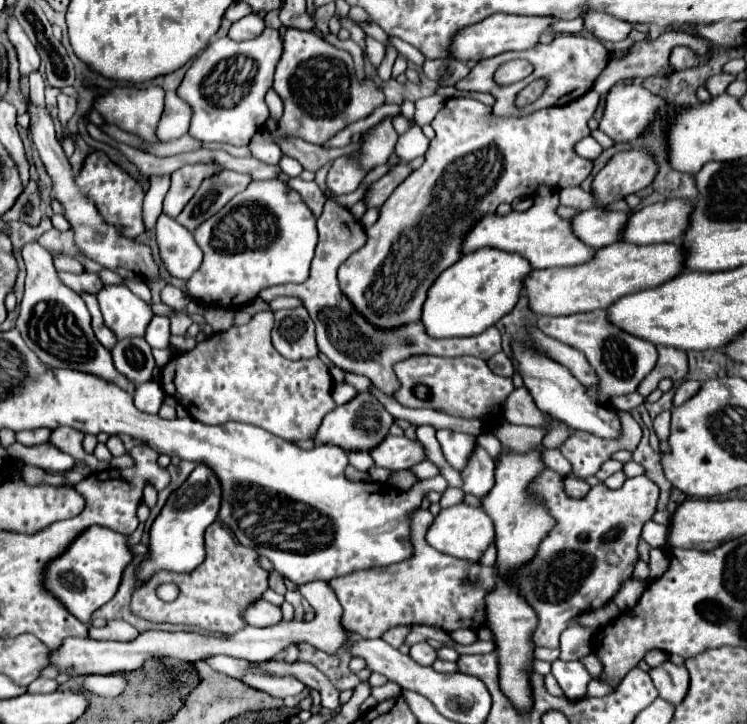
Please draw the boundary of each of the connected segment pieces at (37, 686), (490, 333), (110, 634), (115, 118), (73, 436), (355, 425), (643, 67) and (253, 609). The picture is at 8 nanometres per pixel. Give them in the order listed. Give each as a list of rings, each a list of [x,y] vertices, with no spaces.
[[[38,678],[34,680],[30,686],[28,686],[28,692],[52,692],[52,690],[58,690],[58,682],[56,680],[50,680],[50,678]]]
[[[326,200],[322,216],[318,218],[318,246],[316,254],[310,266],[310,278],[302,284],[280,284],[266,288],[262,292],[262,300],[270,302],[278,296],[296,296],[304,302],[304,308],[308,310],[310,318],[316,324],[316,340],[320,352],[324,352],[338,368],[352,374],[362,374],[372,380],[376,388],[386,392],[388,396],[398,390],[400,383],[393,370],[394,362],[404,360],[414,354],[434,354],[434,356],[476,356],[482,360],[492,358],[502,350],[500,346],[500,332],[496,326],[486,328],[480,336],[472,338],[456,338],[456,340],[436,340],[424,332],[424,324],[420,320],[412,324],[404,324],[400,328],[376,328],[374,324],[368,324],[362,314],[352,308],[352,302],[340,292],[336,270],[338,266],[358,248],[366,244],[366,230],[362,224],[350,214],[348,208],[338,204],[336,200]]]
[[[112,620],[102,628],[90,626],[90,638],[94,638],[94,640],[122,640],[122,642],[128,642],[128,640],[134,640],[136,636],[138,636],[138,630],[124,620]]]
[[[128,86],[128,88],[114,88],[106,96],[98,96],[94,100],[94,110],[98,110],[108,124],[114,124],[122,130],[128,130],[132,134],[138,134],[140,138],[148,142],[156,142],[154,130],[158,126],[158,120],[164,110],[164,90],[160,86],[148,86],[146,90]]]
[[[62,426],[62,428],[56,428],[56,430],[50,434],[48,442],[50,442],[52,446],[56,446],[60,452],[70,454],[74,460],[85,462],[93,472],[108,469],[110,463],[99,461],[82,450],[82,438],[84,438],[82,432],[74,430],[74,428],[68,428],[68,426]]]
[[[358,394],[352,402],[338,406],[336,410],[324,416],[320,428],[316,430],[314,444],[332,444],[342,448],[344,452],[358,452],[358,450],[370,452],[372,448],[376,448],[376,444],[380,444],[380,440],[384,440],[384,436],[388,436],[388,430],[392,424],[394,424],[394,418],[374,396]]]
[[[674,30],[664,32],[664,34],[662,34],[658,40],[654,40],[654,42],[652,42],[652,40],[642,40],[642,42],[638,42],[638,44],[634,44],[634,46],[630,48],[630,54],[628,54],[626,58],[608,62],[608,66],[604,68],[604,72],[596,78],[596,84],[592,86],[592,90],[596,90],[598,94],[606,94],[606,92],[608,92],[616,82],[620,82],[620,80],[632,80],[632,78],[636,78],[636,76],[642,76],[642,78],[648,78],[648,76],[668,76],[668,74],[670,74],[670,62],[668,62],[668,58],[670,58],[672,48],[676,48],[676,46],[686,46],[686,48],[690,48],[694,54],[702,56],[702,54],[708,52],[710,42],[704,40],[704,38],[696,38],[696,36],[690,36],[690,34],[684,34],[684,32],[674,32]]]
[[[258,600],[242,612],[242,618],[248,626],[272,626],[282,620],[282,612],[278,606],[266,600]]]

